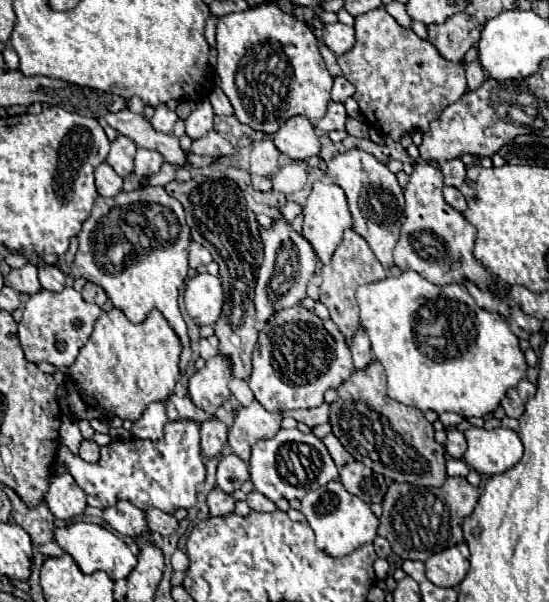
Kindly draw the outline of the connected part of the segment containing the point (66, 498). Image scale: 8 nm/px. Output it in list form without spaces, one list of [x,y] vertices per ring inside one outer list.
[[[55,475],[45,501],[49,505],[49,511],[63,521],[81,515],[87,505],[83,489],[75,483],[75,479],[71,479],[71,475]]]

